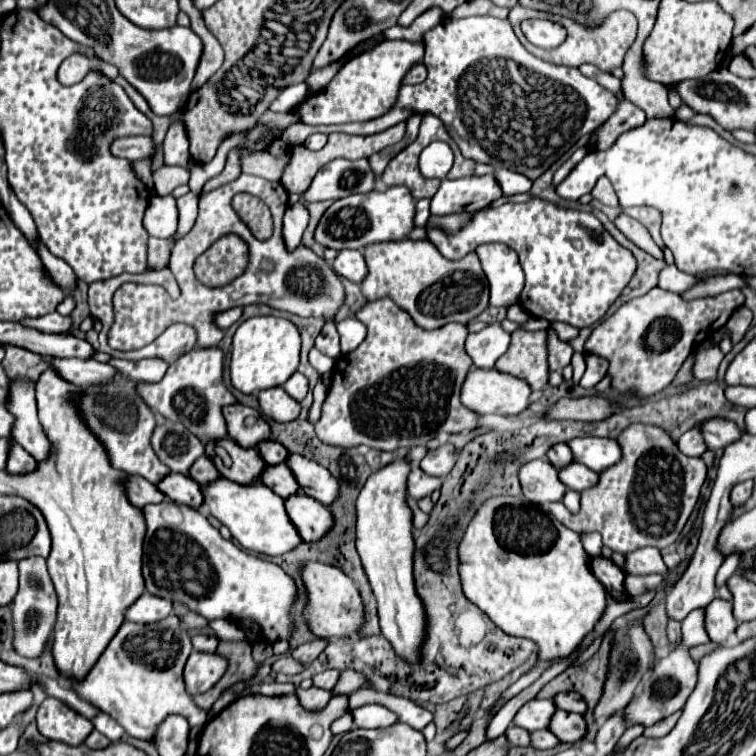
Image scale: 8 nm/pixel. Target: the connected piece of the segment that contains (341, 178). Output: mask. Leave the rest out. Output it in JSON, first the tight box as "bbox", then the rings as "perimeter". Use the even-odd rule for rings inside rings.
{"bbox":[304,159,376,201],"perimeter":[[[334,159],[316,173],[316,179],[312,181],[304,197],[306,201],[326,201],[326,199],[336,201],[352,193],[368,193],[374,187],[376,187],[376,175],[368,159],[358,161]]]}

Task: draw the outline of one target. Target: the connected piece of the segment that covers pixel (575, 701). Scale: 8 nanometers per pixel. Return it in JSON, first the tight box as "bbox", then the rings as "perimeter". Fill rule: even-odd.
{"bbox":[554,693,586,715],"perimeter":[[[560,693],[560,695],[556,695],[554,701],[556,701],[558,709],[570,711],[570,713],[578,713],[578,715],[586,713],[586,701],[578,693]]]}

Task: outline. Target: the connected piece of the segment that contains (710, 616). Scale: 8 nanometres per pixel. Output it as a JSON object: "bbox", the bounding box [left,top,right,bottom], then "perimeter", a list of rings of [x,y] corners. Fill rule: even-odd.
{"bbox":[706,597,738,643],"perimeter":[[[716,597],[706,607],[706,631],[714,643],[724,643],[734,631],[738,623],[732,617],[732,603]]]}

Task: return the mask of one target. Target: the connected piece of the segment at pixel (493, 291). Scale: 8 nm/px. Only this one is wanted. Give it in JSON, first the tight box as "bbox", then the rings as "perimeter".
{"bbox":[476,243,524,307],"perimeter":[[[484,243],[476,249],[490,283],[490,305],[510,307],[524,287],[524,271],[516,251],[504,243]]]}

